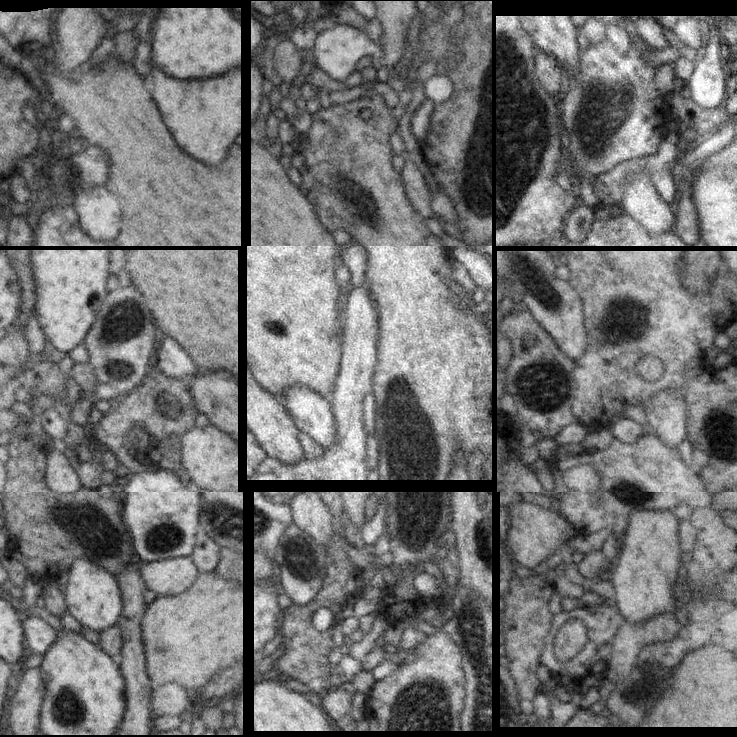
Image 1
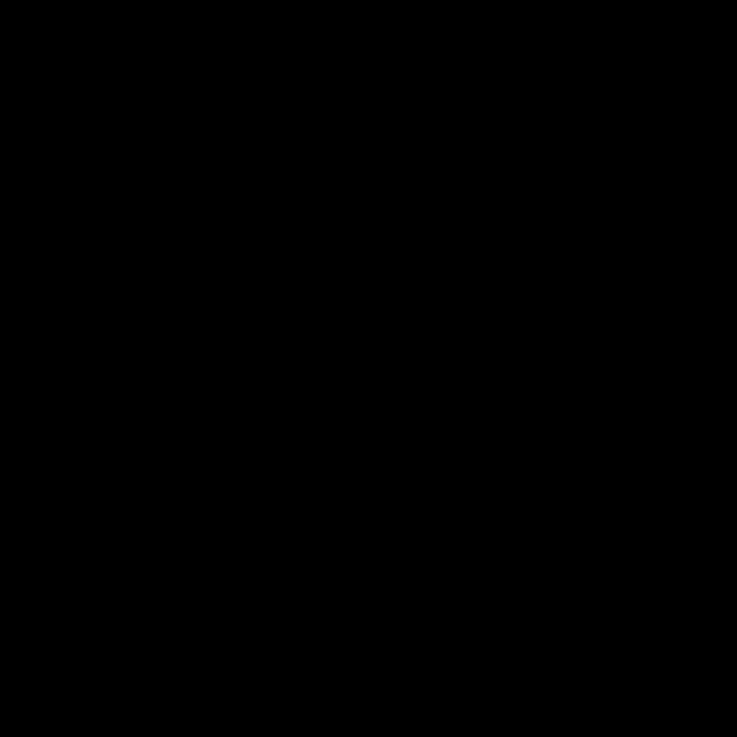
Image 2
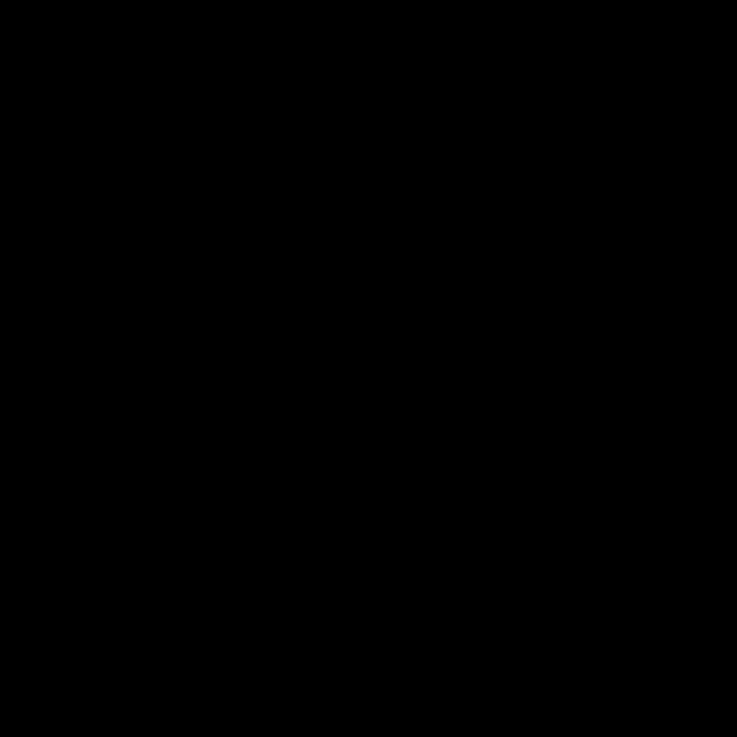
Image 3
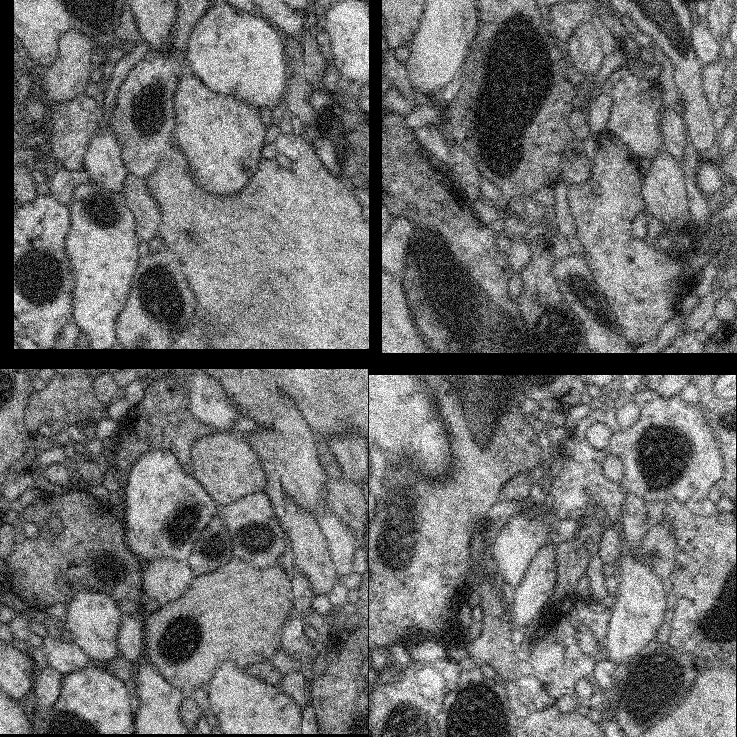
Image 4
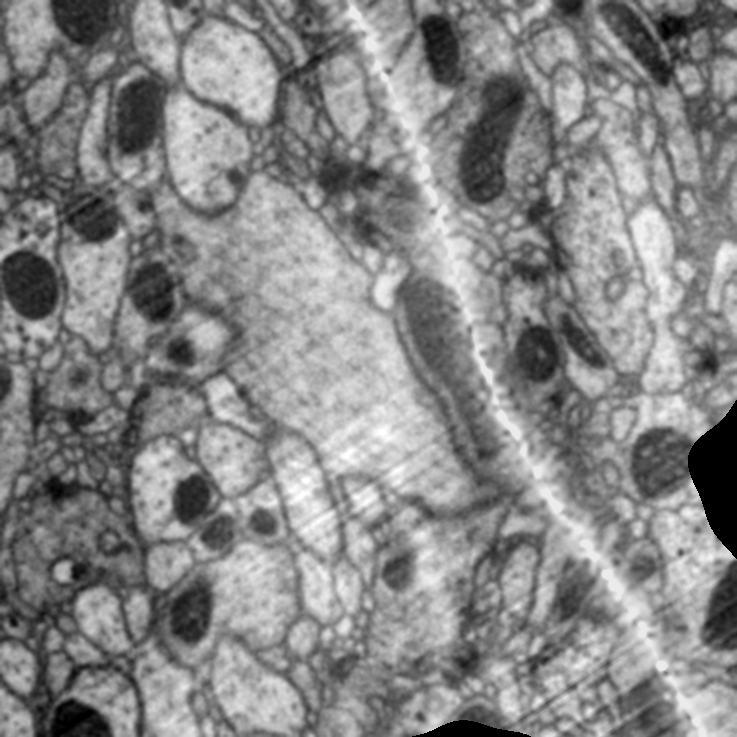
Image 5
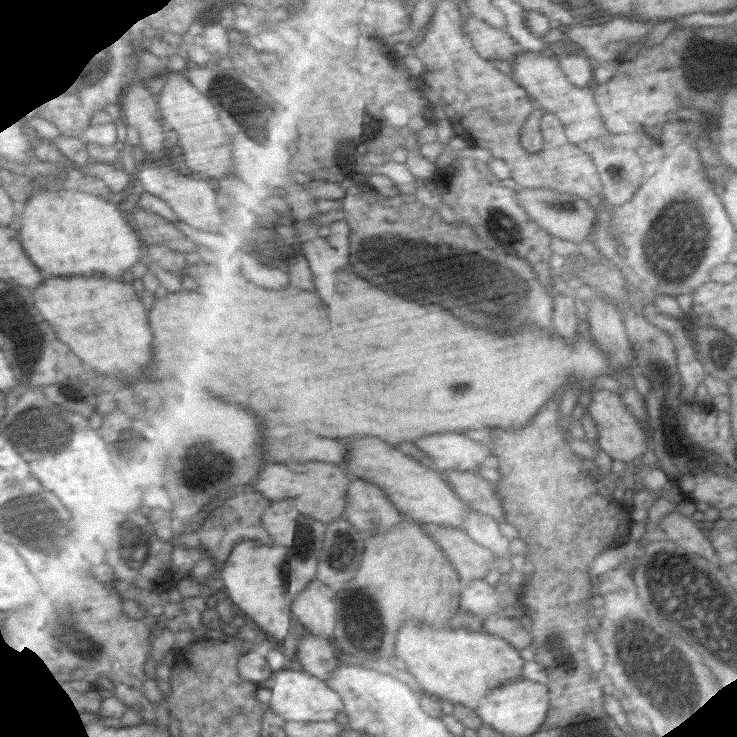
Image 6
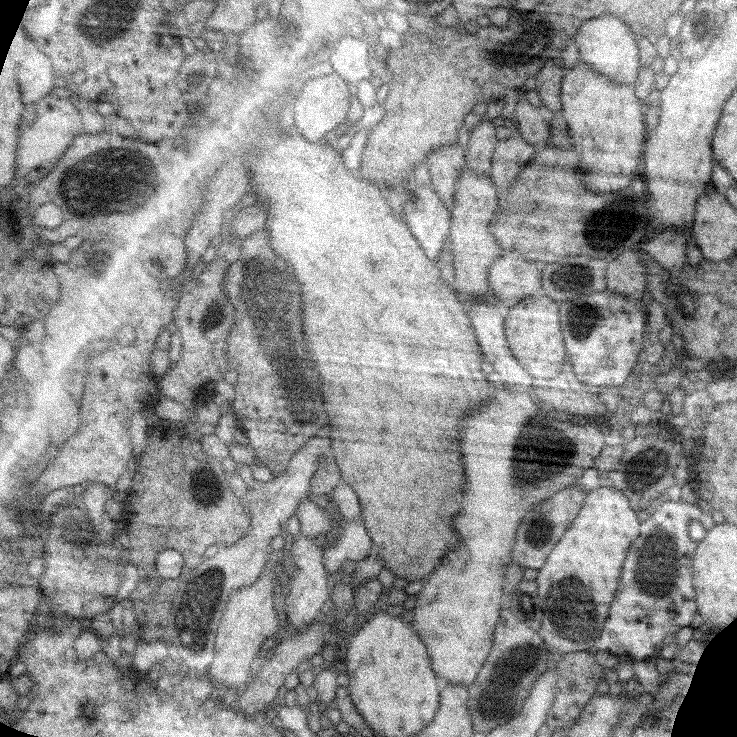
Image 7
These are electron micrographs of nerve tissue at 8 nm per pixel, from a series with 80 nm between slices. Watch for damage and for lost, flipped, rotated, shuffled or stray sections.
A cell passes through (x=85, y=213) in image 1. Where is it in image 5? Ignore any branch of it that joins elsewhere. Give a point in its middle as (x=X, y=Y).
(x=91, y=148)

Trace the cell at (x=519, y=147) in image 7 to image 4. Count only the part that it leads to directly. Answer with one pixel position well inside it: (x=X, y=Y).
(x=310, y=551)

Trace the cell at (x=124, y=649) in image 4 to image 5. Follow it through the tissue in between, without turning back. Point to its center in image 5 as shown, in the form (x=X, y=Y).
(x=138, y=605)

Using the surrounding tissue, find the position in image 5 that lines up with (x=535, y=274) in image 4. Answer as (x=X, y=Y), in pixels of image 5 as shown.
(x=518, y=304)

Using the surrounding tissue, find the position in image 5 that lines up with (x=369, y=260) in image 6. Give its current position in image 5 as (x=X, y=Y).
(x=414, y=306)

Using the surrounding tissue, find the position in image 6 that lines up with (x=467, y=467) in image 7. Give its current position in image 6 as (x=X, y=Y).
(x=230, y=395)

